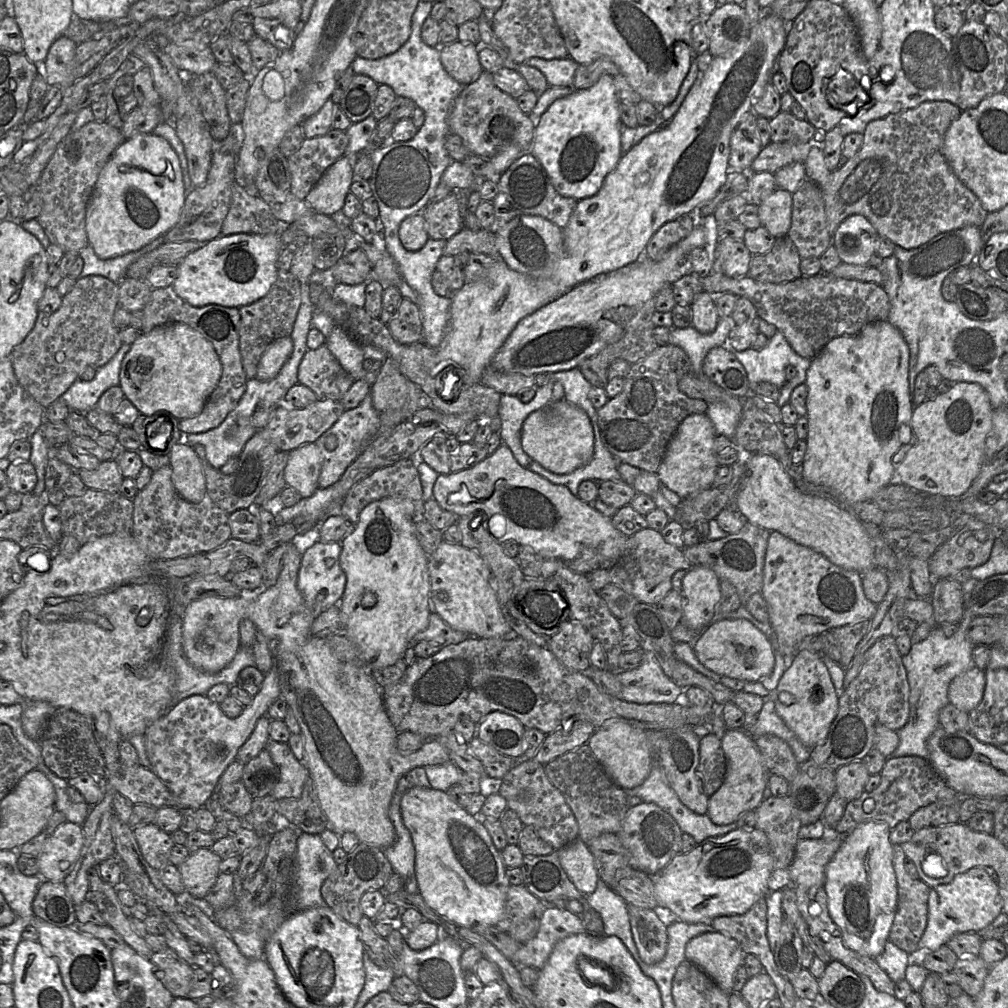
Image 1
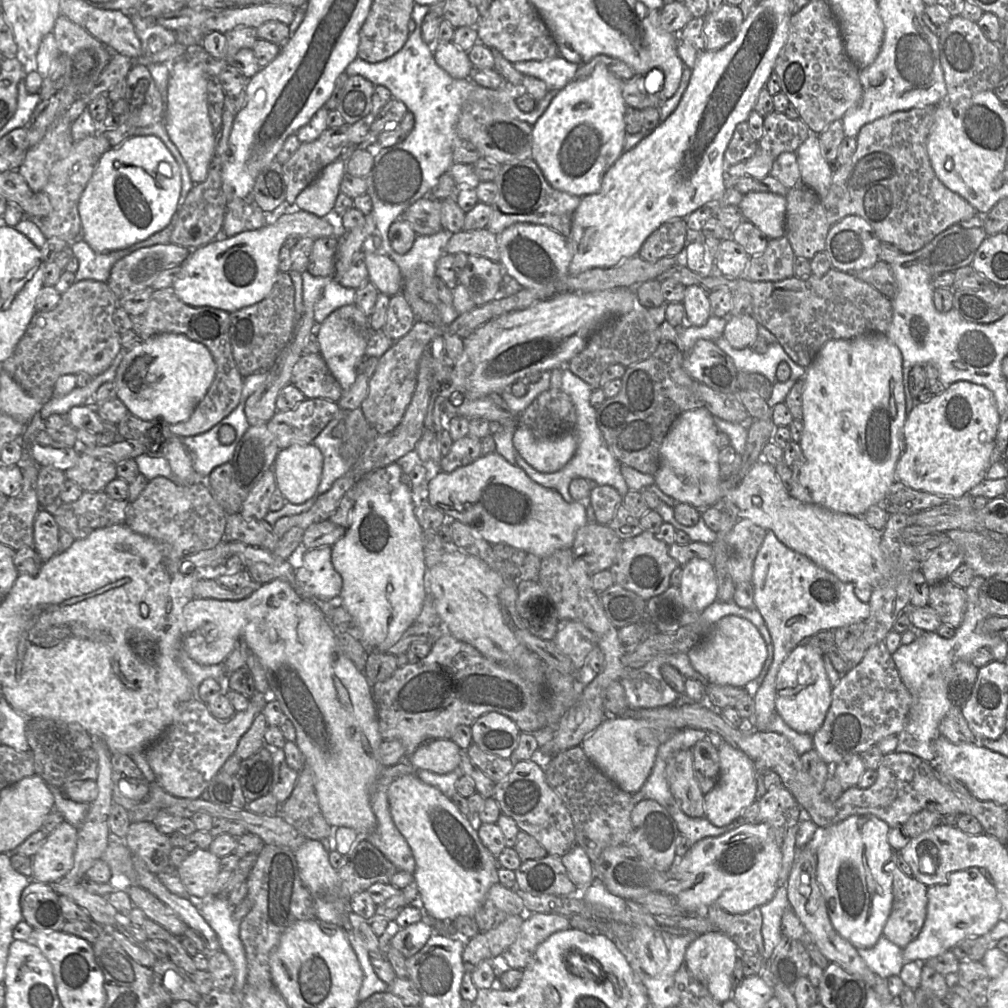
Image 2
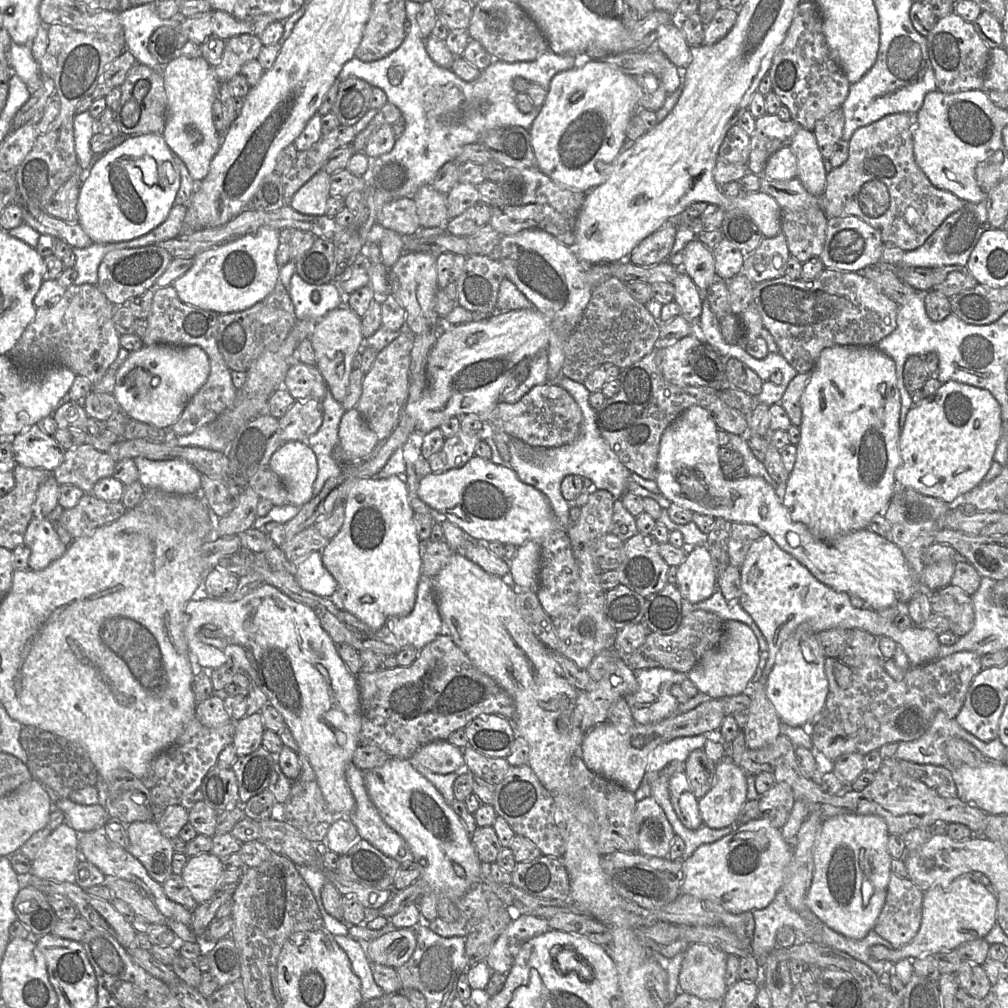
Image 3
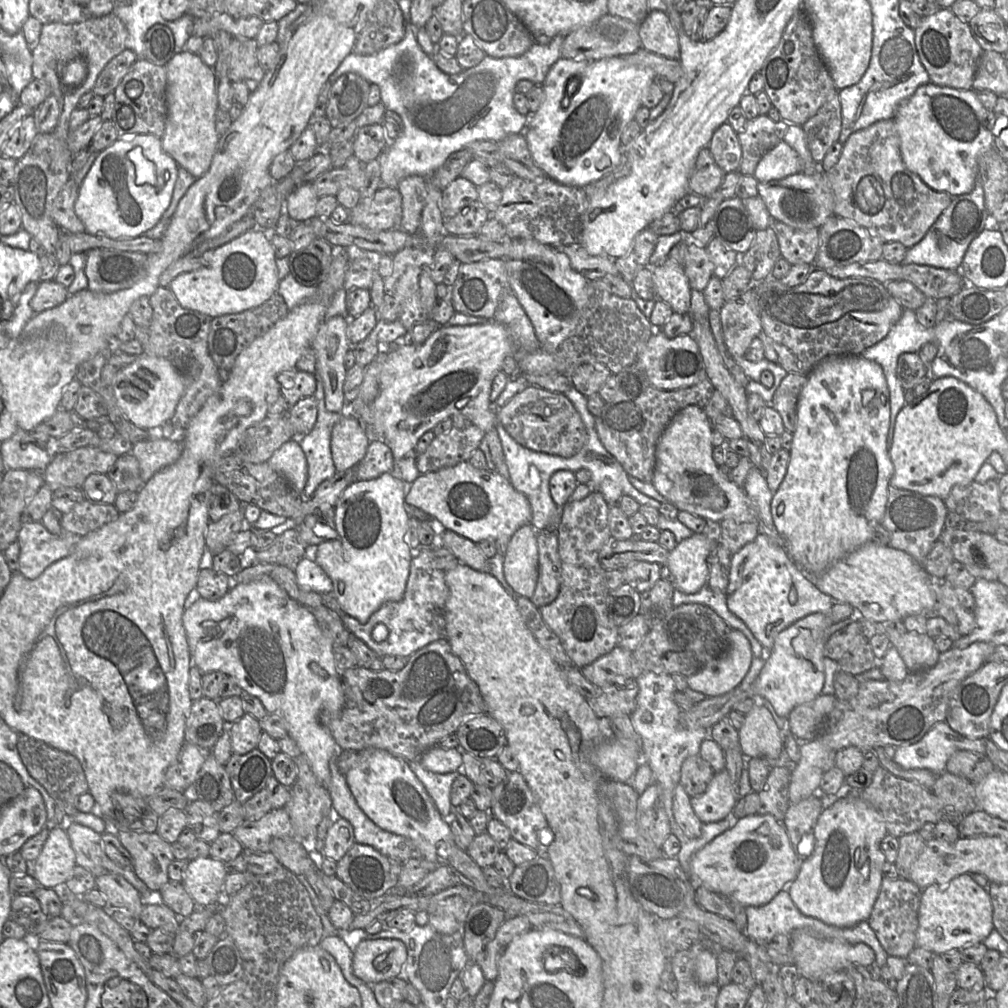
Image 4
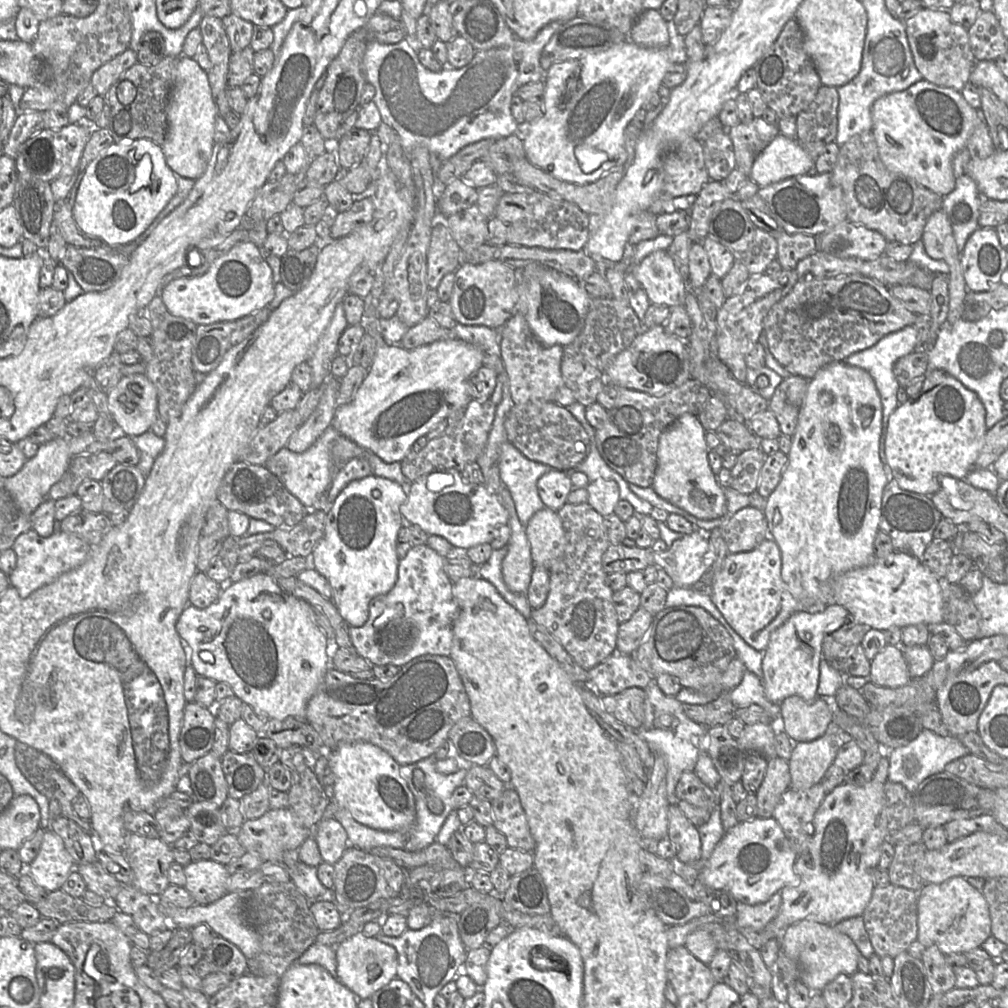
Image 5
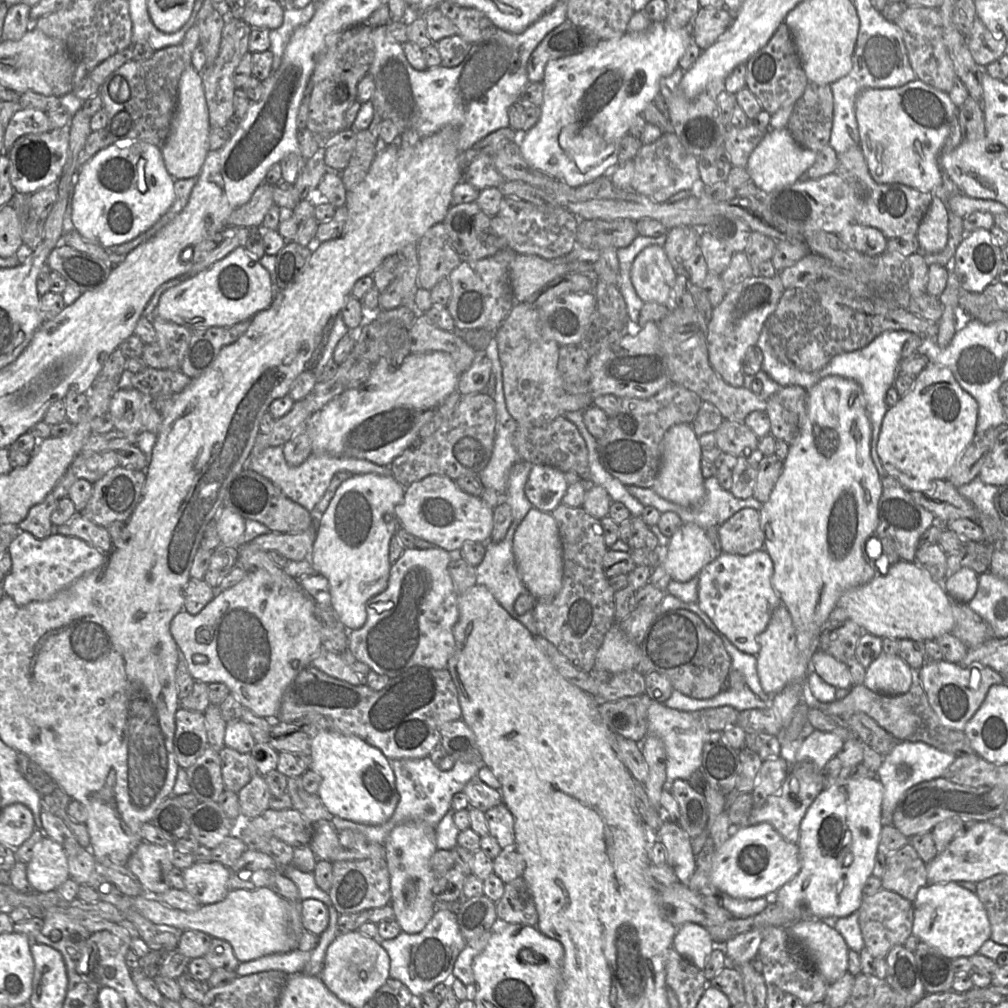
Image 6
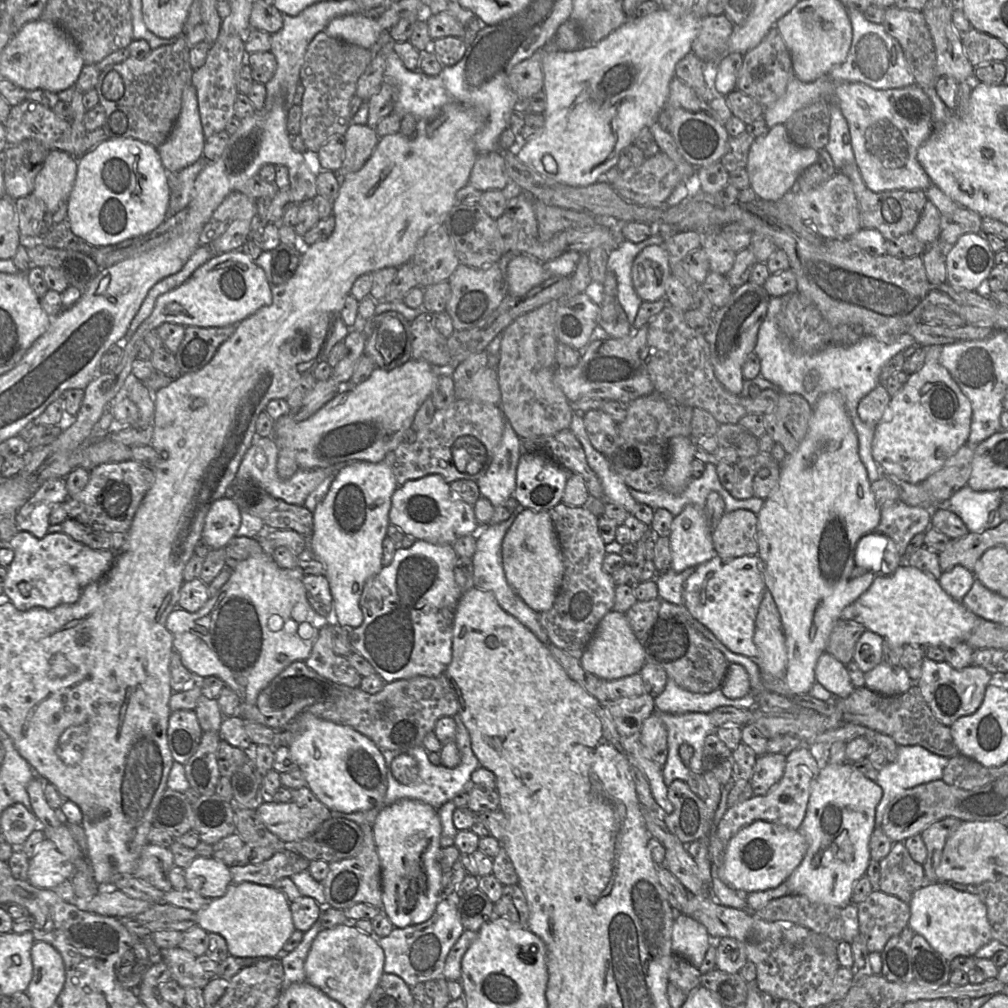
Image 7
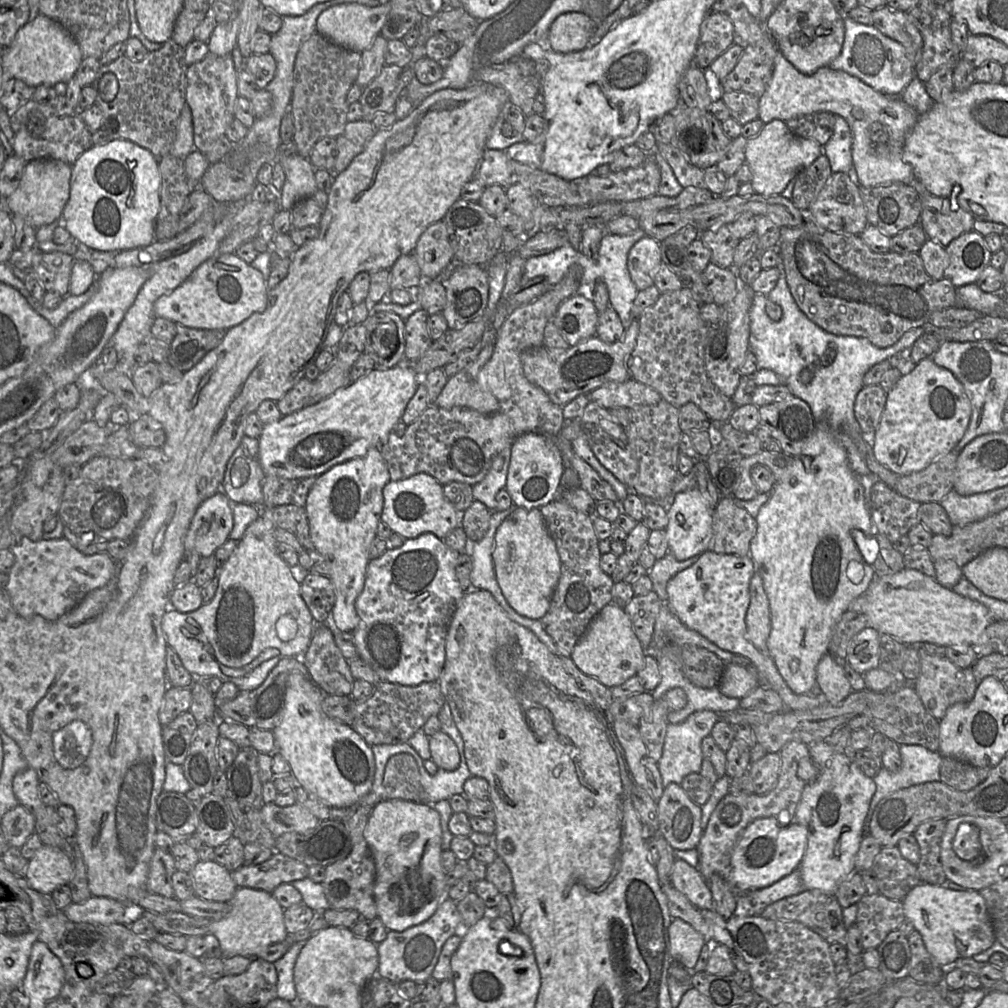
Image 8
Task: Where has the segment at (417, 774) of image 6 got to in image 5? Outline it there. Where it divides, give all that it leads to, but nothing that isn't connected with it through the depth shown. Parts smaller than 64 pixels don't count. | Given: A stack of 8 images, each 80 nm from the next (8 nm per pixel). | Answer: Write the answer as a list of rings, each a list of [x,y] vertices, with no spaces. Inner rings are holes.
[[[430,756],[415,763],[401,765],[400,767],[402,778],[413,792],[416,807],[416,819],[406,830],[376,830],[357,822],[347,809],[336,808],[333,817],[344,827],[348,836],[349,846],[357,847],[364,851],[369,851],[379,846],[416,851],[422,850],[433,842],[436,842],[437,834],[449,813],[454,809],[452,800],[453,792],[457,787],[464,784],[468,768],[464,764],[455,773],[444,775],[436,770],[435,761],[436,759]]]

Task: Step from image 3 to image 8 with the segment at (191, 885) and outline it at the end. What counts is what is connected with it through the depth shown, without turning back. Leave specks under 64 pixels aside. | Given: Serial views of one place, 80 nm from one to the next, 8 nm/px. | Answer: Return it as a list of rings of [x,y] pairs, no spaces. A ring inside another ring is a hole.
[[[199,860],[189,875],[195,895],[202,899],[229,902],[237,889],[232,872],[214,860]]]

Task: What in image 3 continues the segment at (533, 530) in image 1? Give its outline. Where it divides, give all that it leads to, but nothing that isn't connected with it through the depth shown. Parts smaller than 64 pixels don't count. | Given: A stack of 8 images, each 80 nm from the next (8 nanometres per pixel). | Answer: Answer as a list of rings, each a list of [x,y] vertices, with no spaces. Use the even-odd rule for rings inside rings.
[[[473,456],[462,467],[425,475],[420,479],[417,493],[425,504],[481,543],[498,541],[519,547],[528,541],[536,541],[541,546],[541,541],[551,532],[564,529],[559,526],[545,494],[523,483],[512,468],[477,456]]]

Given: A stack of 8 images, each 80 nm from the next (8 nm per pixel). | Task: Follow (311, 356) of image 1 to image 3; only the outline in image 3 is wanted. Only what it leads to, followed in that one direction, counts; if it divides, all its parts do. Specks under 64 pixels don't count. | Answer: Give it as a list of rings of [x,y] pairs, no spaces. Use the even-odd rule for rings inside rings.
[[[293,362],[285,374],[283,387],[296,400],[322,400],[328,392],[325,380],[316,365]]]

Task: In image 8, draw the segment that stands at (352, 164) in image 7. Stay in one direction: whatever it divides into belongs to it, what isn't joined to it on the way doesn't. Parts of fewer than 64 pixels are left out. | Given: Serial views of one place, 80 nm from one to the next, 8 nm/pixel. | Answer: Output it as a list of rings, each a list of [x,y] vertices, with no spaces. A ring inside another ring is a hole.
[[[362,119],[347,122],[344,131],[336,137],[337,155],[333,171],[337,174],[344,171],[352,160],[365,149],[376,131],[371,121]]]

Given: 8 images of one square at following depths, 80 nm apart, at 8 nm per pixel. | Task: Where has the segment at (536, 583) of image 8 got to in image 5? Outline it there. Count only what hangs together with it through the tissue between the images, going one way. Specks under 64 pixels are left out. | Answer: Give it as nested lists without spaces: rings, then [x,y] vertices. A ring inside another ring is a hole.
[[[547,507],[537,511],[531,517],[525,528],[531,546],[531,556],[534,565],[542,566],[550,570],[553,563],[563,555],[567,542],[562,522],[557,511]]]

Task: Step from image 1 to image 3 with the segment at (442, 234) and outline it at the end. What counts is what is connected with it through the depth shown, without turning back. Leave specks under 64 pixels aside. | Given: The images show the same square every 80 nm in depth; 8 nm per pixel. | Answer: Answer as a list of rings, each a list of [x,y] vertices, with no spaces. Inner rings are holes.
[[[402,197],[386,203],[379,213],[379,222],[385,229],[400,235],[413,235],[419,228],[416,203],[411,197]]]

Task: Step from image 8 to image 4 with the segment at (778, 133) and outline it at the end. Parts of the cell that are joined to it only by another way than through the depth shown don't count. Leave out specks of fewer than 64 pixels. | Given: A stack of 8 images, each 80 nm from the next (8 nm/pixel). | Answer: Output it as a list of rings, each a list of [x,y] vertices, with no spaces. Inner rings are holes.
[[[783,140],[764,154],[753,176],[762,183],[780,180],[800,172],[802,163],[797,152]]]

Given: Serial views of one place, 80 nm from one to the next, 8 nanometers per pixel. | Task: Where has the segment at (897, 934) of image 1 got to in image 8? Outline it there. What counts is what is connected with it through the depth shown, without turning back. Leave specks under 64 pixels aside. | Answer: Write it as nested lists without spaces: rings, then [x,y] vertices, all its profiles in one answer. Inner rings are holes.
[[[881,893],[865,895],[858,903],[856,925],[861,932],[863,950],[877,949],[887,935],[899,930],[906,919],[901,901],[891,900]]]

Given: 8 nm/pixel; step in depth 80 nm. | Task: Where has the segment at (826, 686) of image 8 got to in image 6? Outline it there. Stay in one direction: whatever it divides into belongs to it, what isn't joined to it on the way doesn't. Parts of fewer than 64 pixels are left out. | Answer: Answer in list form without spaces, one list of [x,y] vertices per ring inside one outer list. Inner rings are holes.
[[[821,649],[812,656],[810,670],[815,671],[821,679],[836,689],[850,689],[853,686],[853,679],[845,663]]]

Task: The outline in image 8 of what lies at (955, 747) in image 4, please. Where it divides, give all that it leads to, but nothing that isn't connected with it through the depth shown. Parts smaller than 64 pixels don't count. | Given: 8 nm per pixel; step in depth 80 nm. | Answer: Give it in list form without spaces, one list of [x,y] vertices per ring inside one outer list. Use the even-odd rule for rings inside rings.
[[[900,745],[902,765],[897,772],[890,772],[882,767],[873,779],[876,791],[872,797],[869,811],[864,821],[863,835],[869,834],[872,814],[884,797],[911,786],[940,781],[940,768],[943,757],[919,745]]]

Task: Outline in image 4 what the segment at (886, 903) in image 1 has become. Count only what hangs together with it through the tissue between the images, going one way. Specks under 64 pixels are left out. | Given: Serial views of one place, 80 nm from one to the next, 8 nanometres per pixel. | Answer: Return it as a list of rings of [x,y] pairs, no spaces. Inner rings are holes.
[[[844,795],[832,799],[823,808],[817,820],[812,855],[800,862],[797,876],[786,888],[800,912],[840,928],[849,928],[867,921],[883,880],[882,869],[886,858],[881,849],[881,842],[887,834],[883,816],[861,798]]]

